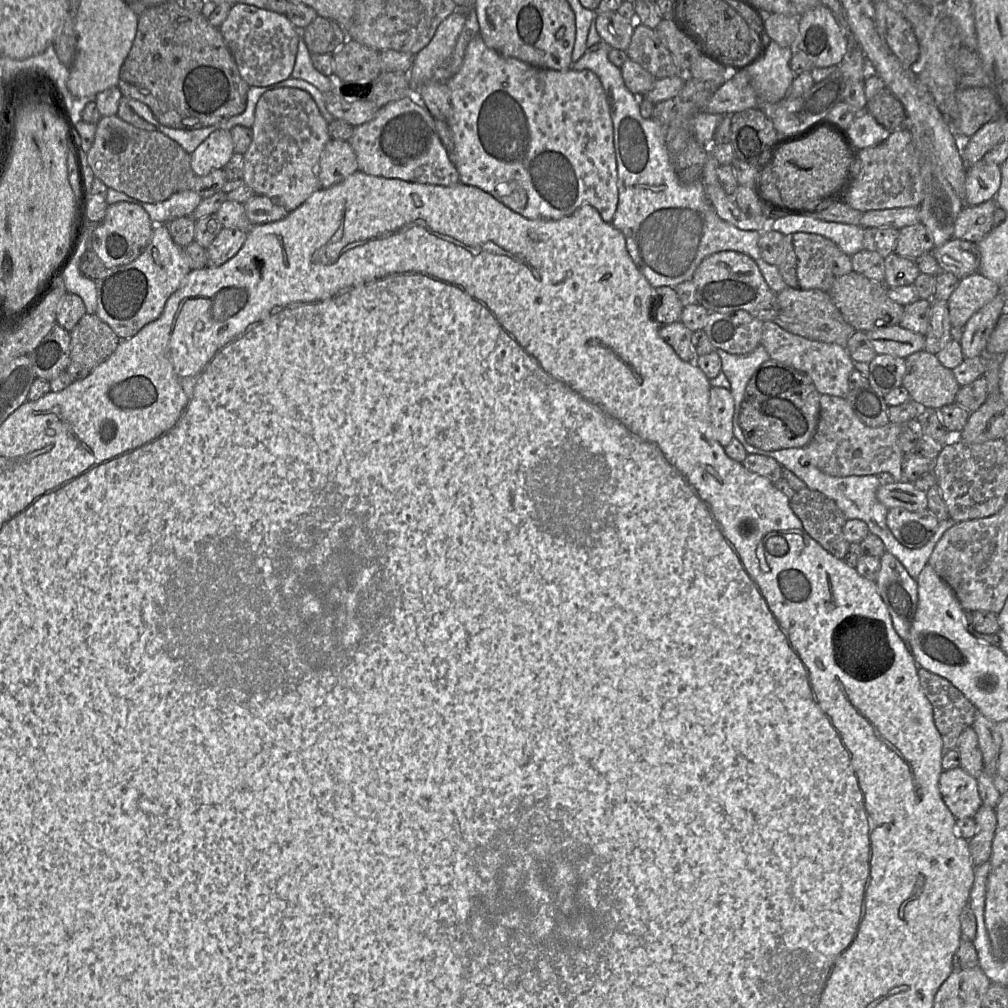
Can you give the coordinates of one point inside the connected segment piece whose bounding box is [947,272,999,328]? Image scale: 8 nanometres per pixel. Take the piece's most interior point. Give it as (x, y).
(974, 291)

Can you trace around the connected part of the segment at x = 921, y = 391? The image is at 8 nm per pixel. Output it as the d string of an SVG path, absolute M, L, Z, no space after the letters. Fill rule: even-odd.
M922 350L905 360L902 386L913 400L933 409L955 402L960 385L952 370L942 365L935 354Z

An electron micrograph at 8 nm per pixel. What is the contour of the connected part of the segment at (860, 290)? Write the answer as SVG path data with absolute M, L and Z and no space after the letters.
M852 271L836 278L829 295L844 319L856 331L870 331L881 327L899 325L903 317L904 306L888 296L884 282L875 282Z

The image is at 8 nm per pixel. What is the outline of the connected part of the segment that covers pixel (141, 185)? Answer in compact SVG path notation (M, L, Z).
M117 115L102 116L94 142L86 153L94 176L108 188L146 203L158 203L177 193L177 183L191 167L191 156L176 141L159 131L146 131Z

